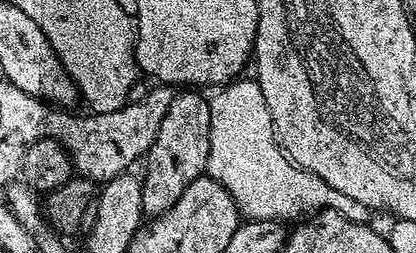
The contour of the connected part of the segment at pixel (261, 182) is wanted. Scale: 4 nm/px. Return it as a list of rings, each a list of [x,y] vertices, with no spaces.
[[[245,78],[224,84],[218,90],[221,92],[209,99],[211,149],[205,166],[208,178],[217,180],[227,193],[231,193],[238,212],[249,221],[286,221],[304,211],[320,213],[332,209],[356,223],[369,223],[370,208],[347,197],[347,193],[339,193],[339,189],[331,189],[323,177],[298,167],[281,150],[263,89],[256,78]]]

